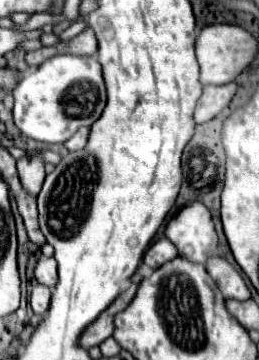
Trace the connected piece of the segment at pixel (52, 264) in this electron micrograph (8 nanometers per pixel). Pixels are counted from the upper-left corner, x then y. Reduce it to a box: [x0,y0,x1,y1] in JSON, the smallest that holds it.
[35,257,57,289]

